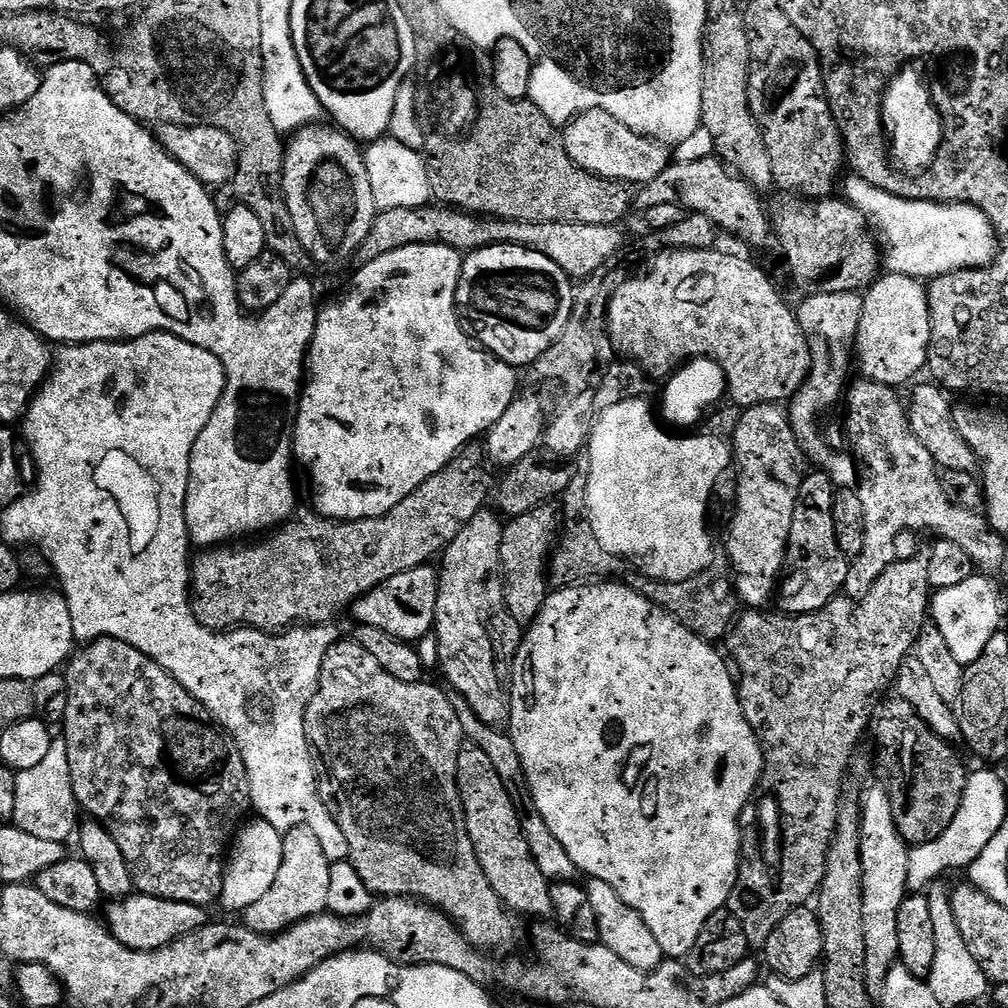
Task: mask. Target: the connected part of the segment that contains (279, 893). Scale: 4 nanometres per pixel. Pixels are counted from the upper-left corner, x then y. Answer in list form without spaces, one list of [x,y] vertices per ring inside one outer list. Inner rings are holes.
[[[295,828],[285,832],[282,870],[278,870],[278,878],[274,878],[274,886],[266,890],[266,895],[244,909],[242,913],[244,927],[259,932],[261,936],[274,936],[288,931],[306,918],[325,915],[328,912],[332,866],[333,861],[326,858],[322,842],[318,842],[314,830]]]

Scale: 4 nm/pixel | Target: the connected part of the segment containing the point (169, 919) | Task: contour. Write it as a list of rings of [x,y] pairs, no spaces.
[[[143,894],[126,896],[122,900],[111,901],[107,906],[109,908],[106,927],[112,931],[114,938],[118,938],[118,942],[122,942],[122,946],[139,952],[158,950],[162,946],[204,927],[210,920],[210,916],[204,913],[207,911],[201,905]]]

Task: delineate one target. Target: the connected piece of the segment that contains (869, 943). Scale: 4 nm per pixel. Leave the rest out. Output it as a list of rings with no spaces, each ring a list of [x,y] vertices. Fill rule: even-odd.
[[[872,788],[862,799],[860,857],[862,858],[862,938],[866,940],[864,977],[869,993],[879,994],[886,974],[898,963],[898,910],[909,895],[906,880],[909,845],[898,834],[888,789]]]

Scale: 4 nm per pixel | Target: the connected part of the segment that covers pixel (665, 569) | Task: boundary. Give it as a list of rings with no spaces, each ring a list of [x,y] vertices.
[[[644,398],[621,402],[603,409],[595,417],[586,445],[586,507],[595,537],[610,554],[653,572],[657,581],[679,586],[694,578],[696,568],[704,568],[704,560],[708,560],[708,539],[713,535],[708,528],[708,499],[728,464],[730,468],[734,456],[729,441],[716,434],[667,436],[656,425],[647,402]]]

